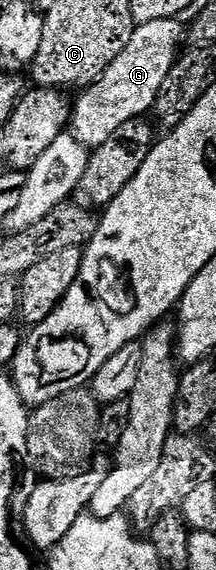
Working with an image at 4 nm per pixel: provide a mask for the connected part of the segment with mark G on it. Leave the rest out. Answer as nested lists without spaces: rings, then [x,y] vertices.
[[[164,18],[138,23],[134,27],[126,48],[72,105],[69,132],[78,143],[92,150],[123,124],[152,111],[163,81],[179,57],[177,48],[185,38],[185,26],[180,22],[177,18]]]

